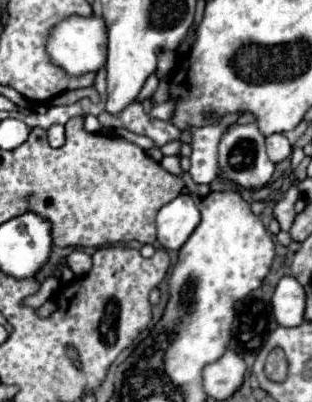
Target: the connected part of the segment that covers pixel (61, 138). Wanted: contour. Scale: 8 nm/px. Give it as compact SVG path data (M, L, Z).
M51 125L47 129L47 139L49 139L49 145L51 147L61 147L65 143L65 131L63 131L63 125Z

